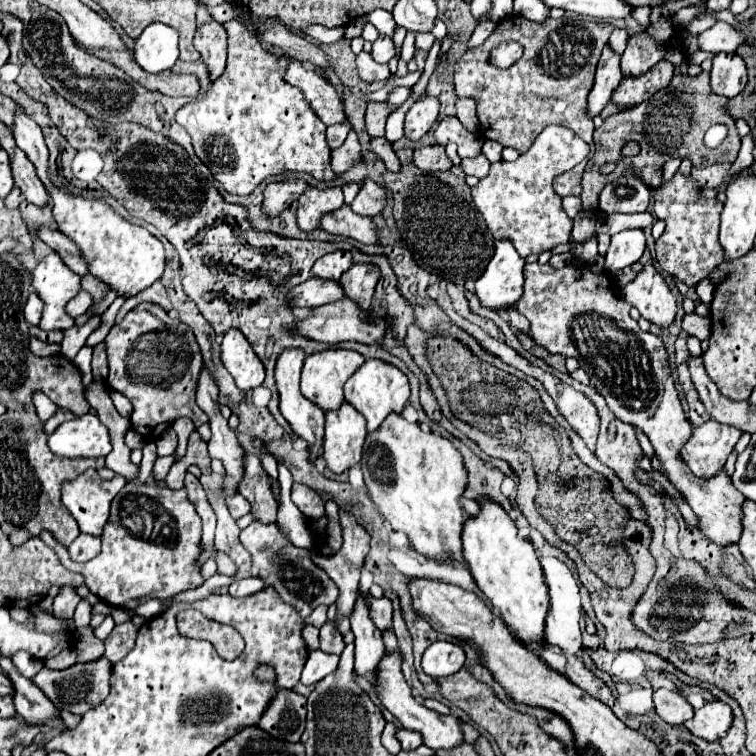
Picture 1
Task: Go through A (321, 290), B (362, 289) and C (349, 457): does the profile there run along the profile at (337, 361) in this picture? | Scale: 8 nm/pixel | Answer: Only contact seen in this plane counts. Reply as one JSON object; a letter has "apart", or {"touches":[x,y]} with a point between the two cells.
{"A":"apart","B":"apart","C":{"touches":[334,410]}}

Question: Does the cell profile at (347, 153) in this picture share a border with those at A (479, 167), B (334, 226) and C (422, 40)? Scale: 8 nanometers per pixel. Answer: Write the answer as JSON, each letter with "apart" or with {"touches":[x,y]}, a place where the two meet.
{"A":"apart","B":"apart","C":"apart"}

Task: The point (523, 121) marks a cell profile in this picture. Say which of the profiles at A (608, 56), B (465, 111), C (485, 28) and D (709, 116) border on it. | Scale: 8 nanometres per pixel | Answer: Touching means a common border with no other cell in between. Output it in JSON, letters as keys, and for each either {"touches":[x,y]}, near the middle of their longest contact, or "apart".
{"A":{"touches":[592,85]},"B":{"touches":[475,109]},"C":{"touches":[485,40]},"D":{"touches":[593,140]}}

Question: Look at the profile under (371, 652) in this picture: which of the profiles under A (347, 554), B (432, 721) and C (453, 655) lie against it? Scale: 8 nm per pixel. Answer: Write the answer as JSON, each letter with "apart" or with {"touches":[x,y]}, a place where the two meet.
{"A":{"touches":[354,605]},"B":{"touches":[378,665]},"C":"apart"}

